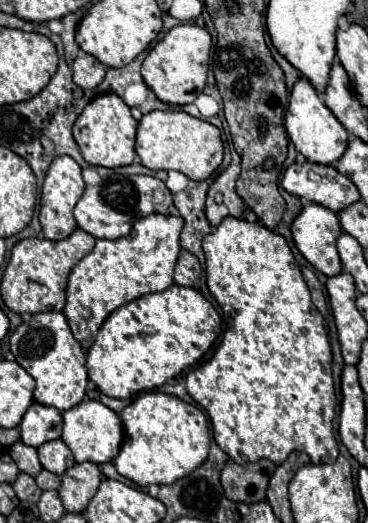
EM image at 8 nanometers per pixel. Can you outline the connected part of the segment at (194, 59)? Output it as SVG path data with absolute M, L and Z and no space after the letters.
M197 23L175 25L161 41L157 41L147 53L141 75L147 87L169 105L187 105L193 103L195 97L203 91L209 71L209 55L211 55L211 35L205 27Z

